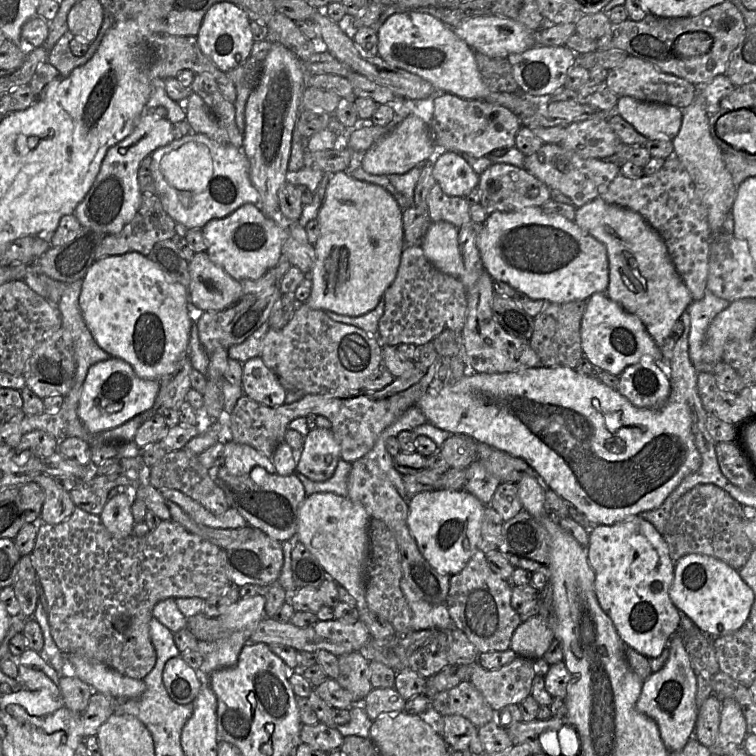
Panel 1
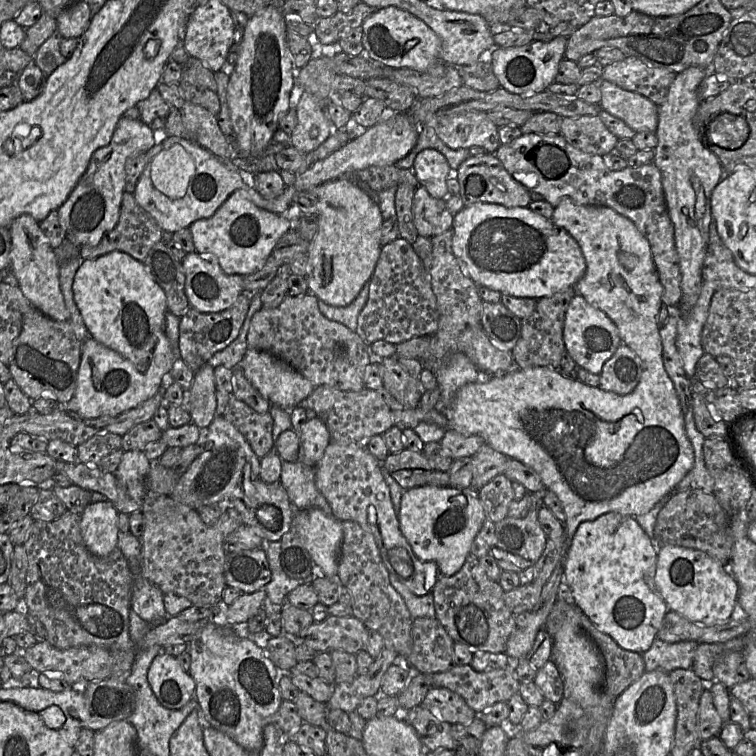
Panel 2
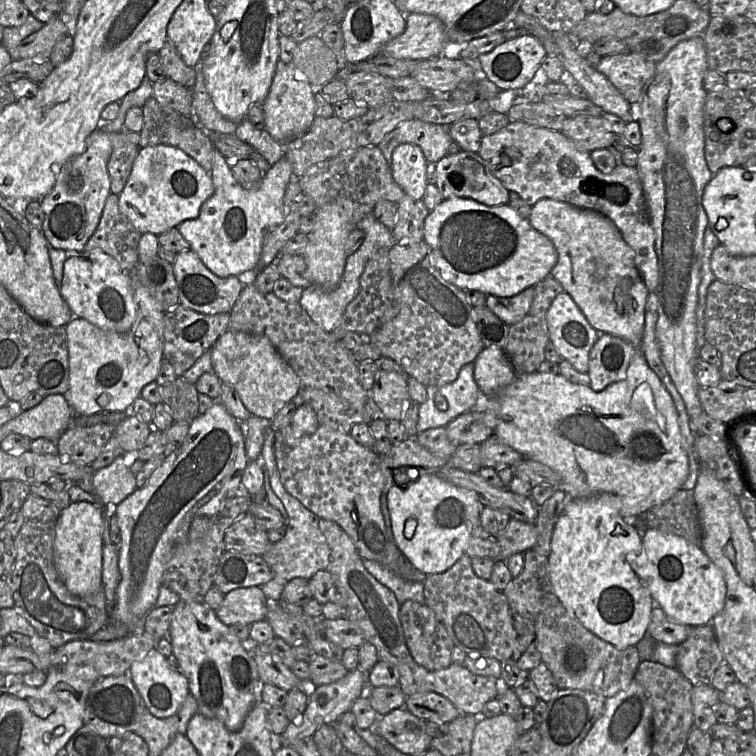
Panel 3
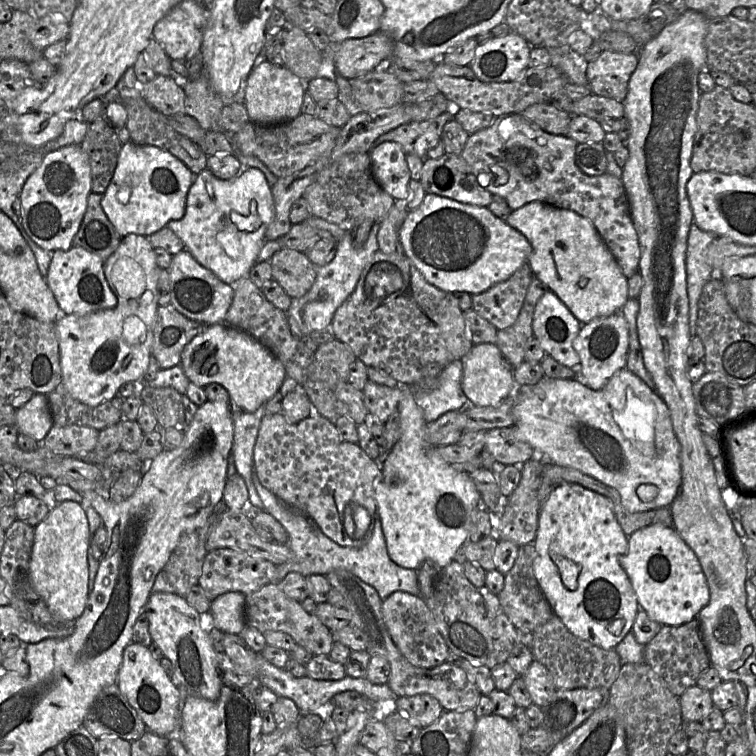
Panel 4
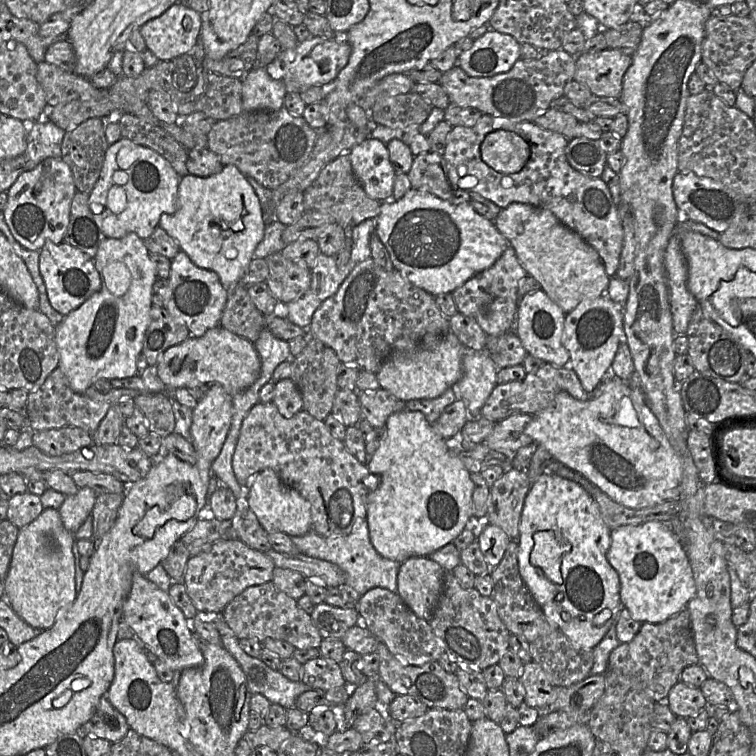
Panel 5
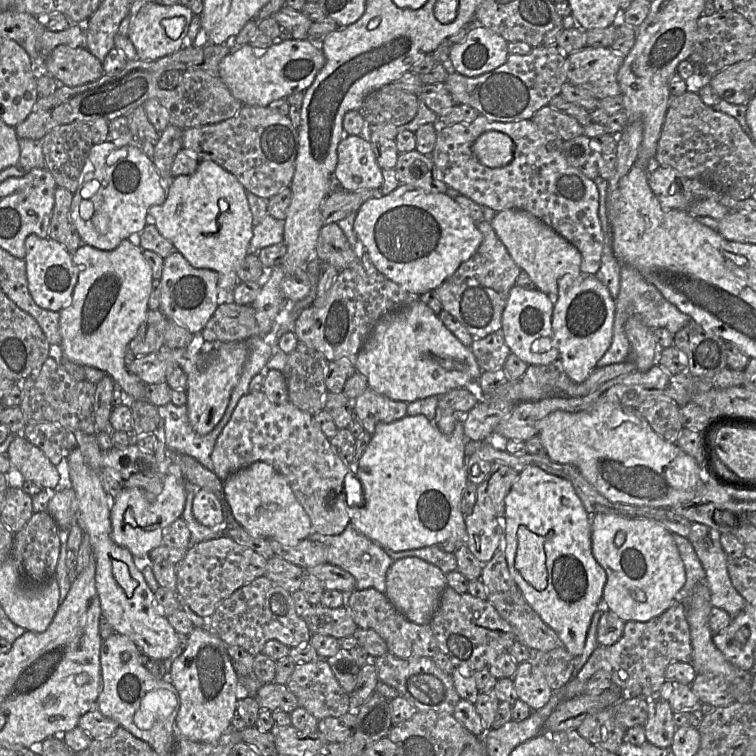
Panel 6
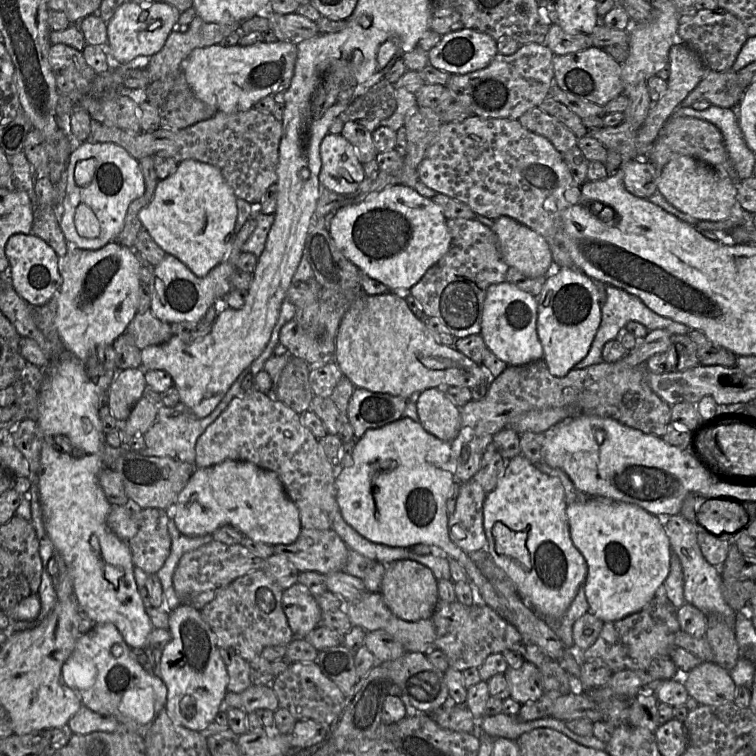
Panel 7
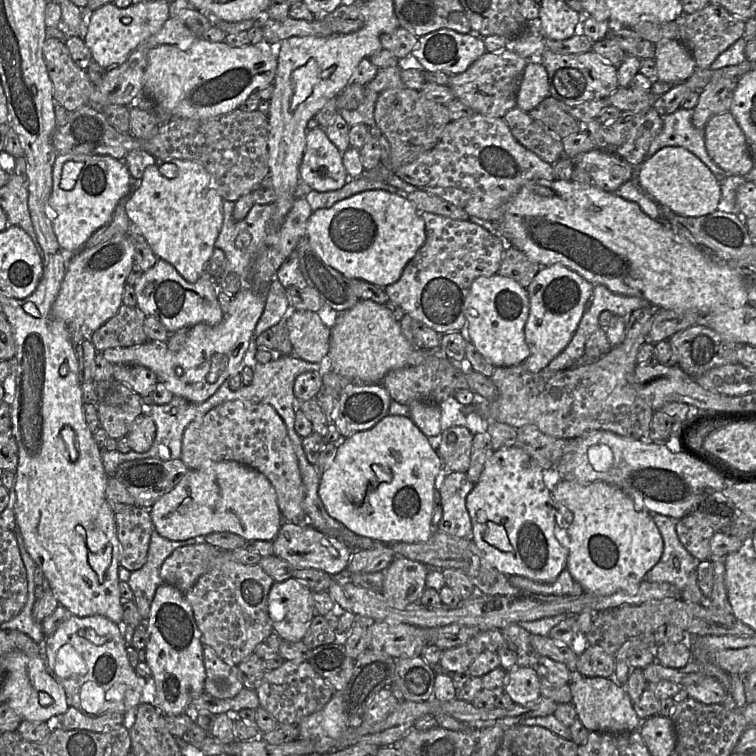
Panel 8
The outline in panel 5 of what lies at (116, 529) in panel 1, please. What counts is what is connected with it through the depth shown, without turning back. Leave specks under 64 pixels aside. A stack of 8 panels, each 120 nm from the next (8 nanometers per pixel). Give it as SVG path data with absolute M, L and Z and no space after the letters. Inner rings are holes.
M47 508L30 524L21 528L10 567L3 579L5 599L30 626L46 630L75 601L76 564L73 545L76 539L63 525L59 511Z

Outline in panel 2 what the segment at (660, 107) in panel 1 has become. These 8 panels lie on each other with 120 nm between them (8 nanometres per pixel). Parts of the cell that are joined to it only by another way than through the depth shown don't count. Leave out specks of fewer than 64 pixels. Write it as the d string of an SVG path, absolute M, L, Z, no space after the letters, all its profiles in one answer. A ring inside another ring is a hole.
M599 80L601 101L598 105L611 115L623 120L635 132L654 132L658 125L658 105L648 98Z

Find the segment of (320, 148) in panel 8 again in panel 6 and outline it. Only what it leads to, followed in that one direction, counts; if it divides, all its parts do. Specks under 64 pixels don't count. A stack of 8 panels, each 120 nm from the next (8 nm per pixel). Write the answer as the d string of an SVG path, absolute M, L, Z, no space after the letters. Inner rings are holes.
M345 135L338 145L337 155L338 162L333 178L339 189L357 191L381 188L382 169L369 140Z

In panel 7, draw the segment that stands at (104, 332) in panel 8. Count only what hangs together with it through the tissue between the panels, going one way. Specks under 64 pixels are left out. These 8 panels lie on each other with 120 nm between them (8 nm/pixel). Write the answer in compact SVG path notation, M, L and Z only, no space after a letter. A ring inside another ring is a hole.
M150 311L138 312L124 334L131 335L141 350L165 343L174 336L170 324L159 320Z

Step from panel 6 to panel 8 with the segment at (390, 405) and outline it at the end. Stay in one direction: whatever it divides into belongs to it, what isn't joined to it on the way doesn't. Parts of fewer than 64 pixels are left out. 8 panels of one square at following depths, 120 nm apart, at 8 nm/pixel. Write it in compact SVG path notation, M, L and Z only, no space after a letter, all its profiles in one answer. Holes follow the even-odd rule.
M351 383L346 386L332 413L332 423L342 437L375 426L389 415L392 399L380 383Z

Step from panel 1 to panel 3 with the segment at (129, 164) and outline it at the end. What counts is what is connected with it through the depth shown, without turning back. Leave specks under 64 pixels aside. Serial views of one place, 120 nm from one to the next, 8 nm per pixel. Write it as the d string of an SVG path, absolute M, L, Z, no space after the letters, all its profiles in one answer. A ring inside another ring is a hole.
M95 132L87 138L85 150L66 162L60 169L54 186L39 201L44 212L42 234L48 245L70 251L85 251L85 245L95 232L110 192L107 163L113 146L111 133Z

